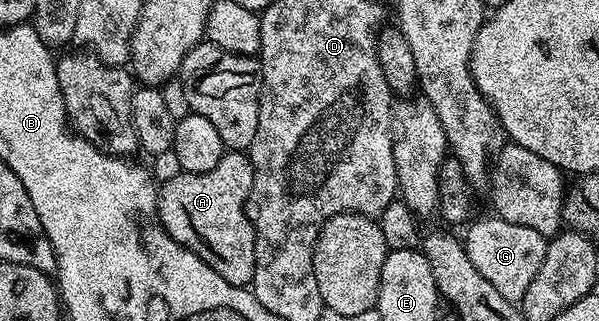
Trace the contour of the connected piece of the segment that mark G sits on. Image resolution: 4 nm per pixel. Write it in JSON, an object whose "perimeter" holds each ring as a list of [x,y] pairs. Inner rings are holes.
{"perimeter":[[[489,217],[471,222],[465,228],[464,246],[466,255],[480,269],[492,285],[496,285],[500,297],[509,303],[517,304],[524,297],[524,289],[532,285],[532,277],[536,277],[540,269],[540,261],[544,261],[544,253],[548,242],[547,236],[536,233],[536,229],[528,229],[528,225],[512,225],[512,221],[504,221],[497,217]]]}

